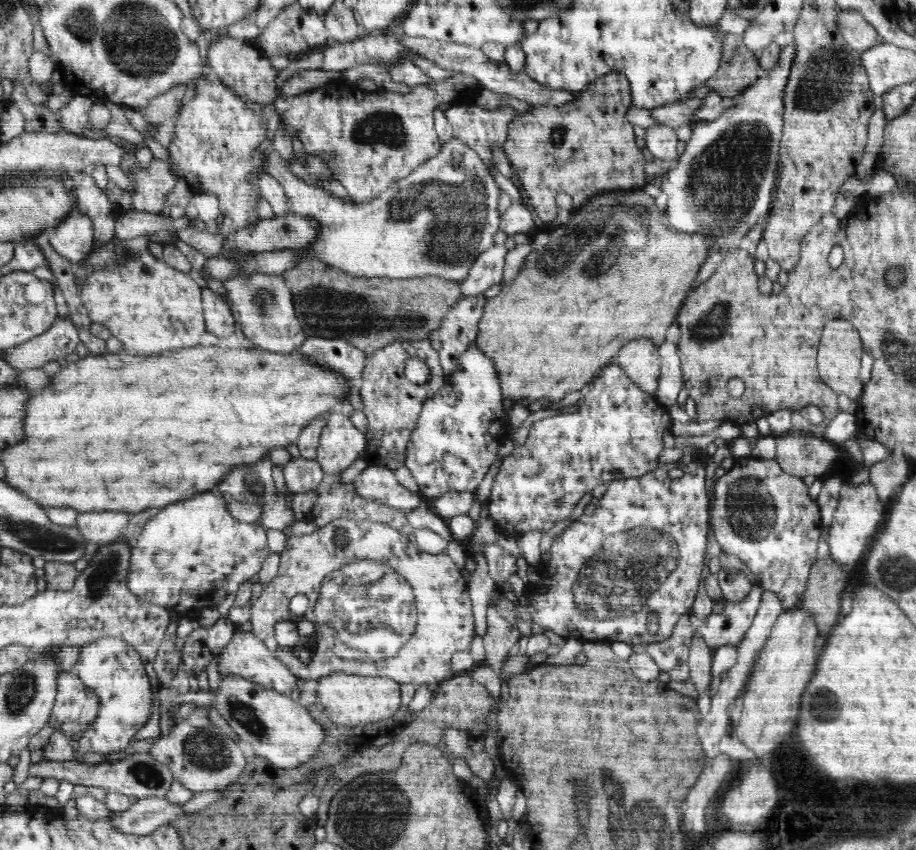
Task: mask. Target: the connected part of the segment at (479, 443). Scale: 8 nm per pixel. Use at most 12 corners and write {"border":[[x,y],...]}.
{"border":[[475,342],[423,402],[404,467],[429,501],[476,491],[509,430]]}

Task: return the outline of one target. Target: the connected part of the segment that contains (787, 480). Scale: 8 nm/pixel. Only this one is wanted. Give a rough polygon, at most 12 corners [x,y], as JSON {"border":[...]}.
{"border":[[736,459],[710,508],[721,550],[797,609],[822,517],[776,459]]}

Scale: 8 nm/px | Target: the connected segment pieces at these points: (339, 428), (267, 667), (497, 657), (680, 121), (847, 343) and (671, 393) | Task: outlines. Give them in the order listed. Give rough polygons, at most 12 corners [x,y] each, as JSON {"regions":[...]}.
{"regions":[[[340,411],[326,415],[316,459],[341,474],[364,457],[366,437]],[[252,632],[218,655],[220,675],[296,695],[296,679]],[[494,607],[486,612],[484,663],[500,674],[520,631]],[[702,98],[651,110],[653,118],[674,130],[697,121]],[[846,319],[828,321],[817,371],[837,394],[858,401],[863,342]],[[664,341],[655,398],[676,403],[683,386],[678,343]]]}

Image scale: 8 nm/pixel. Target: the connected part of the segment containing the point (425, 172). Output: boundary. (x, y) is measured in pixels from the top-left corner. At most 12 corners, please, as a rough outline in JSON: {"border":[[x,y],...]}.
{"border":[[452,138],[378,198],[346,203],[265,171],[317,242],[206,282],[283,274],[303,258],[355,277],[464,281],[494,245],[502,189]]}

